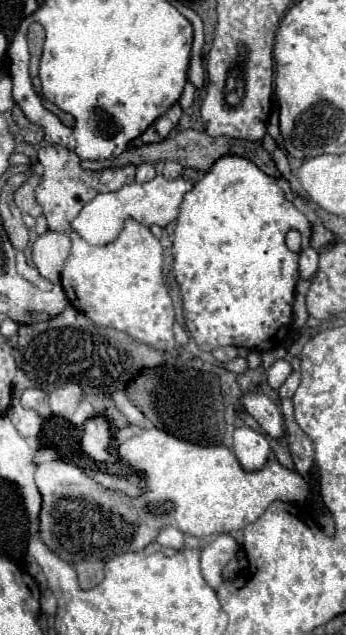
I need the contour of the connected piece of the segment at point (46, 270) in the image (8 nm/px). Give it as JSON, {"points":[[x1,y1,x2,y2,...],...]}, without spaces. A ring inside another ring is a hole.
{"points":[[45,232,33,244,31,260,43,278,49,278,53,284,59,284,63,264,69,256,71,240,61,232]]}

